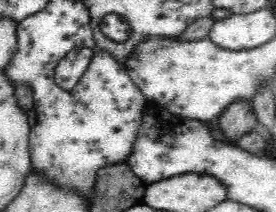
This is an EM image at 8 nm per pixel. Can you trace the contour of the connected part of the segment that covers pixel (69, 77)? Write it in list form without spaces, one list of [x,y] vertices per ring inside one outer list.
[[[79,47],[69,51],[55,67],[55,83],[61,89],[71,91],[85,75],[91,59],[93,59],[93,51],[89,47]]]

